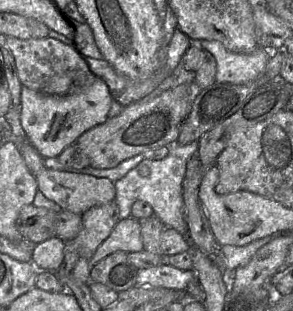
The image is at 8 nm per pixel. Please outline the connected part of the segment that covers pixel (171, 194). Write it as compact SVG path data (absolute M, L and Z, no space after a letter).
M193 141L186 145L170 143L169 153L162 160L144 159L131 169L123 178L115 182L115 203L118 207L119 220L131 217L131 208L135 201L148 203L154 215L166 228L173 228L187 238L188 226L185 220L185 207L182 197L183 180L188 160L198 152L199 142Z

